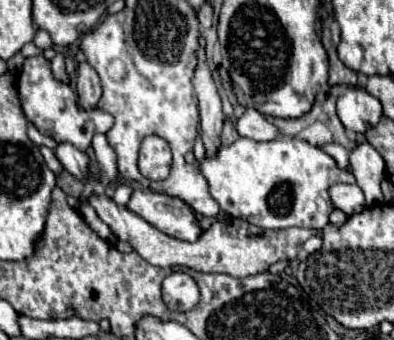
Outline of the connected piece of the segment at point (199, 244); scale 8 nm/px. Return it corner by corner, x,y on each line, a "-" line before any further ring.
93,192
89,198
83,200
83,204
93,206
97,216
111,228
111,232
117,240
129,242
143,260
147,260
149,264
153,264
157,268
187,266
197,272
223,272
223,274
229,274
235,278
245,278
245,276
253,276
253,274
269,270
271,264
275,264
283,258
293,260
297,256
299,248
303,246
303,242
317,234
315,228
283,228
283,230
255,232
253,224
249,224
241,218
223,216
223,218
217,218
211,224
211,228
199,236
199,240
185,242
185,240
177,240
177,238
171,238
171,236
159,232
157,228
153,228
149,222
139,218
131,210
117,206
105,194

